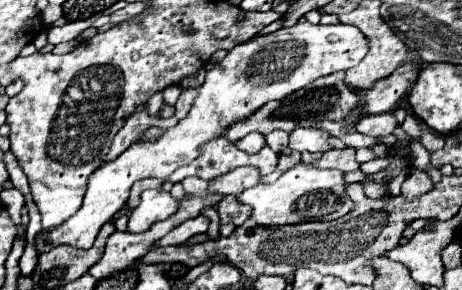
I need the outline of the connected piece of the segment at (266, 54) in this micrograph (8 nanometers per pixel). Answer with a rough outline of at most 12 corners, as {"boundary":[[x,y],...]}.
{"boundary":[[297,22],[235,46],[189,116],[89,178],[37,252],[91,248],[143,178],[167,180],[259,106],[357,66],[349,24]]}

